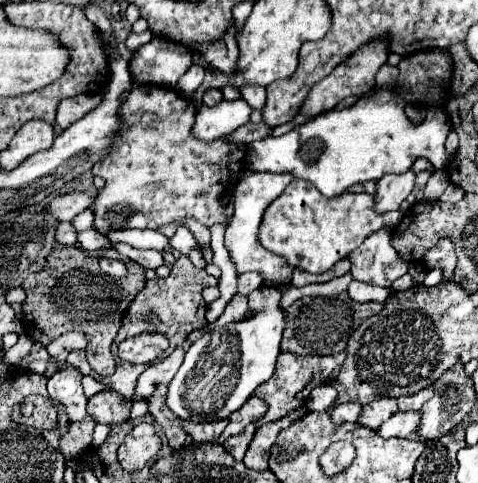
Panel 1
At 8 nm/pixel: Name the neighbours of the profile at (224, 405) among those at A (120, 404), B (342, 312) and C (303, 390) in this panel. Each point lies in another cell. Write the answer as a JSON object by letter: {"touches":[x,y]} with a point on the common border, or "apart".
{"A":"apart","B":{"touches":[282,331]},"C":{"touches":[271,376]}}

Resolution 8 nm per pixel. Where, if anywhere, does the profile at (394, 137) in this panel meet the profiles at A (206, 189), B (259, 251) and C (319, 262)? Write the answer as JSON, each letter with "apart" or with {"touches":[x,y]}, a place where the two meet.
{"A":{"touches":[246,157]},"B":{"touches":[273,172]},"C":{"touches":[318,188]}}

